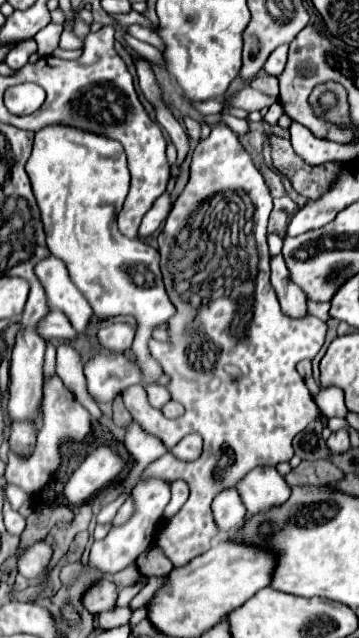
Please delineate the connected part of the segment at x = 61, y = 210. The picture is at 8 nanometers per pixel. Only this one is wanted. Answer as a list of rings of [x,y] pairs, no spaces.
[[[47,126],[35,132],[27,174],[41,210],[51,254],[65,262],[73,284],[89,300],[97,318],[117,314],[135,316],[139,328],[131,352],[143,372],[143,388],[155,384],[163,370],[151,358],[148,342],[153,329],[177,314],[177,310],[161,282],[157,250],[117,230],[117,213],[129,192],[131,180],[123,146],[115,140],[69,126]]]

